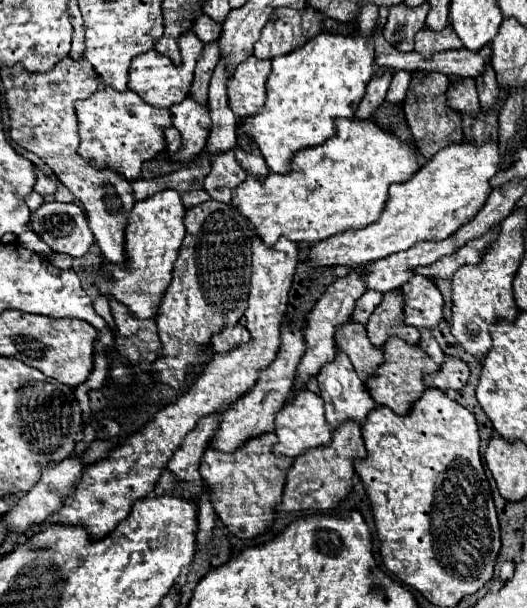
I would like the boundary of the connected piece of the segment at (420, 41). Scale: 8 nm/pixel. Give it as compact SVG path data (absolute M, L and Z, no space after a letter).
M447 25L441 33L421 29L415 35L415 51L421 53L423 59L431 59L435 53L449 51L449 49L461 49L461 47L463 47L463 43L457 39L451 25Z

